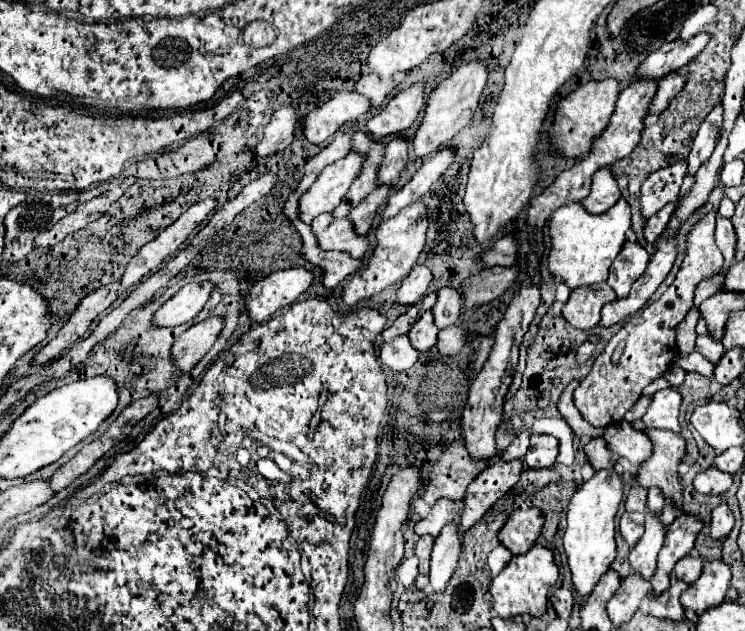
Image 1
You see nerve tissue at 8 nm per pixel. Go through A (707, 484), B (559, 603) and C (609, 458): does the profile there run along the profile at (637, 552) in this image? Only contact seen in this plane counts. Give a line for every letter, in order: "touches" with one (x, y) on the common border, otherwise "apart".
A: apart
B: apart
C: apart

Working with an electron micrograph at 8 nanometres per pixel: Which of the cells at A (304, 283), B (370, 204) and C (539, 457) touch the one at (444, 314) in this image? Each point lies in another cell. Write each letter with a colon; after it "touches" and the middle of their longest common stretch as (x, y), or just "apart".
A: apart
B: apart
C: apart

